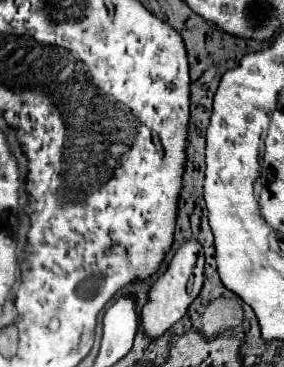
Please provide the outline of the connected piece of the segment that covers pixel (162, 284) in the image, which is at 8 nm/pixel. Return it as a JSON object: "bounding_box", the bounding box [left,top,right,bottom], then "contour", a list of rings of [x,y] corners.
{"bounding_box":[140,240,204,340],"contour":[[[188,240],[184,242],[172,256],[172,260],[166,266],[166,272],[160,274],[160,278],[152,284],[150,292],[148,292],[148,302],[142,308],[140,314],[140,326],[142,330],[156,340],[158,336],[162,336],[172,324],[176,324],[188,310],[188,306],[194,302],[194,298],[198,296],[200,288],[202,288],[202,276],[204,272],[204,248],[198,240]]]}

